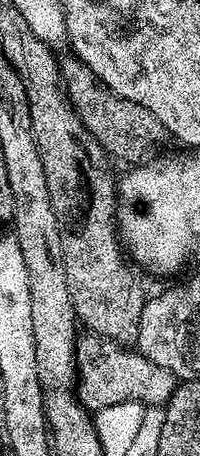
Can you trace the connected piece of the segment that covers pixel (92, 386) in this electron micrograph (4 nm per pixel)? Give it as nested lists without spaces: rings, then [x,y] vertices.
[[[83,333],[75,345],[74,360],[76,397],[90,412],[121,402],[140,402],[143,407],[165,407],[180,384],[168,368],[152,364],[152,360],[138,353],[137,349],[120,348],[118,343],[103,338],[101,334]]]

